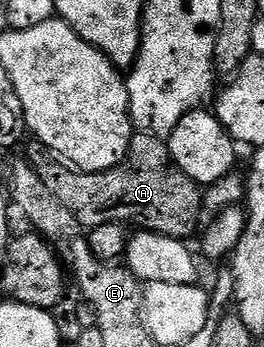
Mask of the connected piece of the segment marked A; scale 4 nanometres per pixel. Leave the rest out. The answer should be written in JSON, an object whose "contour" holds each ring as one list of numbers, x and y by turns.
{"contour":[[136,131,132,135,127,157,117,166,104,172,80,172,78,168,68,164,62,156,51,152,49,146,45,146,40,140,32,139,30,143,25,152,25,159,33,166,33,170,37,170,41,182,45,182,45,187,56,196,57,202,61,202,61,206,65,206,65,210,69,210,69,214,73,214,73,218,77,218,77,222,85,230,106,224,124,226,136,224,134,226,136,229,156,232,174,240,186,241,187,236,196,235,200,227,199,215,204,215,205,212,203,192,200,185,196,184,193,178,189,178,189,174,185,174,181,166,177,166,177,162,173,162,166,139,150,136,148,132]]}

